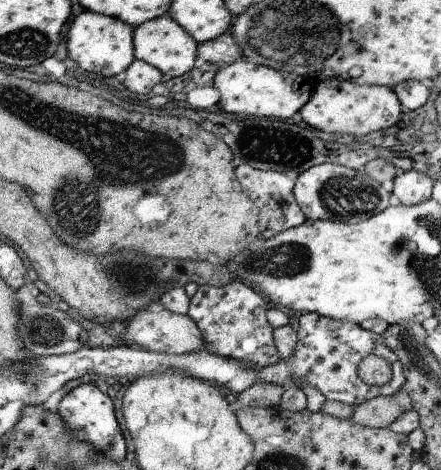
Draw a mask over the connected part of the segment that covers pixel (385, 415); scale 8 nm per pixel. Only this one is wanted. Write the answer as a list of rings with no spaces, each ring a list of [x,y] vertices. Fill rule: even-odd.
[[[396,392],[387,397],[376,397],[355,406],[351,418],[363,427],[383,429],[394,422],[403,412],[413,409],[413,402],[408,396]]]

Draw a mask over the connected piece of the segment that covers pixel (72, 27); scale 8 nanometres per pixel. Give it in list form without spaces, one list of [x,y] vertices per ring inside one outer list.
[[[85,10],[68,23],[67,30],[64,32],[67,34],[67,55],[81,69],[102,76],[120,78],[136,59],[133,45],[134,32],[136,32],[134,27],[122,22],[122,19]]]

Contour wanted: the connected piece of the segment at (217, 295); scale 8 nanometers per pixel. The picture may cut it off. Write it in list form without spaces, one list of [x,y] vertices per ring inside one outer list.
[[[242,281],[215,288],[200,285],[191,298],[187,314],[201,330],[206,350],[222,358],[245,363],[250,369],[264,369],[280,360],[274,346],[272,326],[266,320],[266,302],[260,292]]]

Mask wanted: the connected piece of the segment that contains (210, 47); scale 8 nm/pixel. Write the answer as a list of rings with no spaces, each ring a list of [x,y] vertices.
[[[229,31],[213,41],[198,43],[197,56],[200,62],[208,61],[220,66],[232,64],[243,58],[239,44]]]

